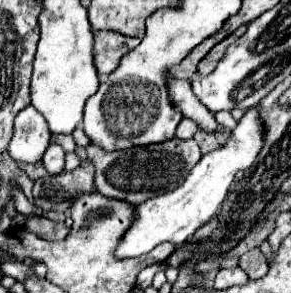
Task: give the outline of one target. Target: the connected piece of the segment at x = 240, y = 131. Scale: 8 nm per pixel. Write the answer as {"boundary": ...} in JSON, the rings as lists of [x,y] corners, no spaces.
{"boundary":[[[249,109],[233,129],[229,141],[221,149],[203,155],[181,187],[177,187],[175,191],[155,195],[135,205],[135,219],[127,229],[127,233],[123,235],[123,239],[119,241],[115,257],[117,259],[139,257],[147,255],[159,243],[169,241],[173,245],[183,245],[187,239],[191,239],[197,229],[201,229],[217,215],[217,209],[225,201],[229,187],[235,179],[235,173],[251,167],[251,163],[261,151],[259,147],[263,147],[263,139],[265,139],[265,127],[259,119],[259,113],[255,109]]]}

